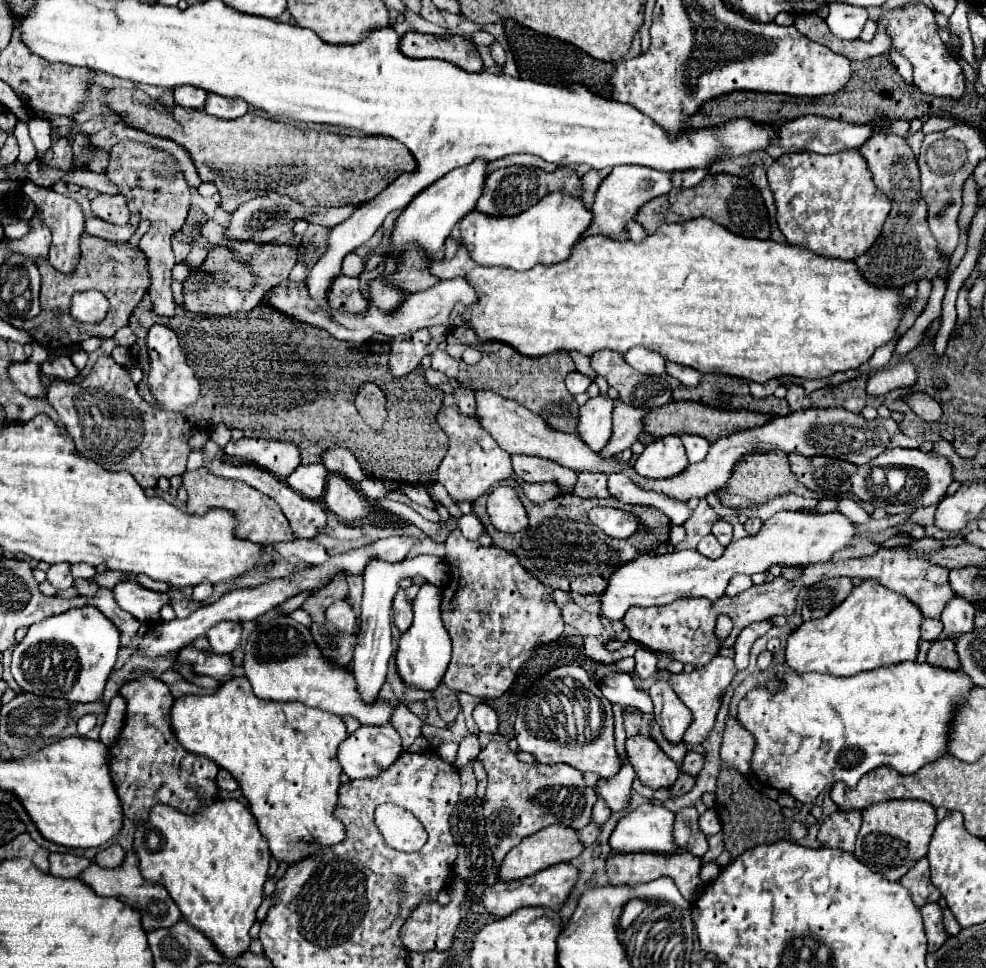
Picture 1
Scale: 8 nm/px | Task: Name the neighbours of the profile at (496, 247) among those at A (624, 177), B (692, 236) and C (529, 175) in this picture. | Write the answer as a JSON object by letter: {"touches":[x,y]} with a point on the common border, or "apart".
{"A":{"touches":[589,223]},"B":{"touches":[514,268]},"C":{"touches":[529,207]}}

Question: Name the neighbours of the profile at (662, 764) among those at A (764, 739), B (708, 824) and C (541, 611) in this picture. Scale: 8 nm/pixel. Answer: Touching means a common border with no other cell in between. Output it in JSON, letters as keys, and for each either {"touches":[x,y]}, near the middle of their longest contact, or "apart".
{"A":"apart","B":"apart","C":"apart"}

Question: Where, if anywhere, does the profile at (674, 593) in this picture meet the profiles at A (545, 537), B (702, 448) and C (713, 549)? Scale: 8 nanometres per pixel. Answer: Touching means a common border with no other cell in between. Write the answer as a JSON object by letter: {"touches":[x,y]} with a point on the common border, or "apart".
{"A":{"touches":[621,567]},"B":"apart","C":{"touches":[707,556]}}

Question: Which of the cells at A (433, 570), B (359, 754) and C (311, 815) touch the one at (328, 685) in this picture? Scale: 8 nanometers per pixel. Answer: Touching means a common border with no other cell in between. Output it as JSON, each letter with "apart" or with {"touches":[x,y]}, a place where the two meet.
{"A":{"touches":[357,687]},"B":{"touches":[375,725]},"C":{"touches":[288,701]}}

